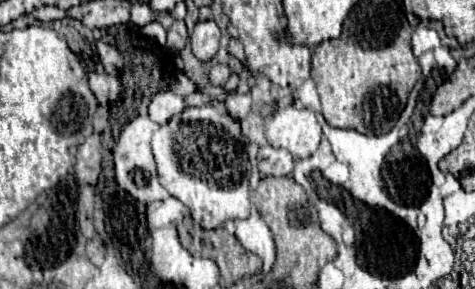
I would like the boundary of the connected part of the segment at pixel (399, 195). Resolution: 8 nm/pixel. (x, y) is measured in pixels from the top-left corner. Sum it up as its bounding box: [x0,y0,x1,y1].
[382,142,444,206]

